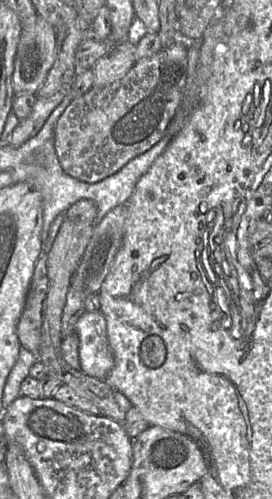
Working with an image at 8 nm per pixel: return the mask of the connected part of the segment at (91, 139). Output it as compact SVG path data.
M176 41L170 47L161 49L153 56L144 58L136 62L123 78L102 88L91 88L87 93L73 100L72 103L66 108L62 116L59 118L55 127L54 134L55 152L63 171L69 176L80 181L87 183L96 183L115 174L131 159L144 153L145 151L153 147L155 144L157 144L165 134L165 131L171 119L176 114L176 111L181 106L181 103L184 99L185 87L187 82L187 61L187 43L184 41Z

